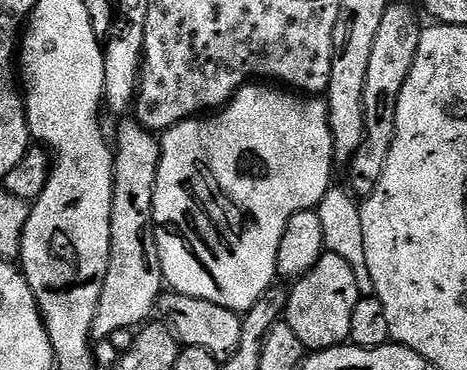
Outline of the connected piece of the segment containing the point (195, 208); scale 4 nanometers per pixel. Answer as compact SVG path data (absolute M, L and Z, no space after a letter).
M246 85L241 88L240 91L234 94L233 98L225 104L224 107L214 110L212 113L206 114L204 117L194 117L192 119L186 119L181 123L177 123L175 126L168 129L168 131L162 134L161 140L161 157L157 164L157 177L155 193L153 194L153 221L158 227L171 227L175 229L181 239L165 239L165 237L158 238L157 248L159 249L161 273L166 286L174 293L179 295L186 295L187 297L195 297L196 299L202 299L203 301L211 301L215 305L223 305L227 309L236 311L238 313L244 313L252 309L255 305L255 301L259 301L259 297L263 297L263 293L267 293L267 289L274 286L275 280L278 278L277 274L277 258L279 257L279 241L283 241L283 233L287 229L287 221L291 221L291 217L297 211L312 211L318 206L321 198L331 188L331 184L334 182L333 170L335 170L335 164L333 162L333 138L331 137L331 129L329 128L329 105L324 98L321 97L302 97L297 93L290 93L285 89L278 89L273 85Z

